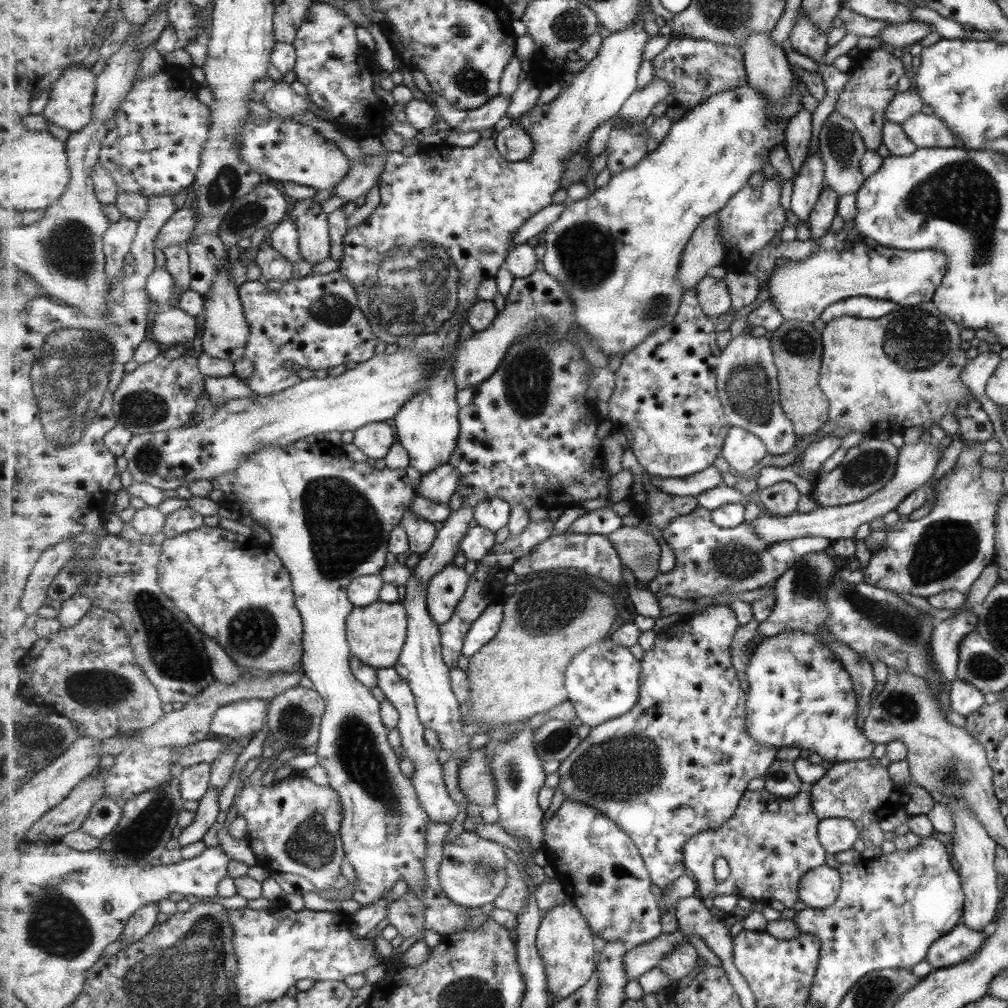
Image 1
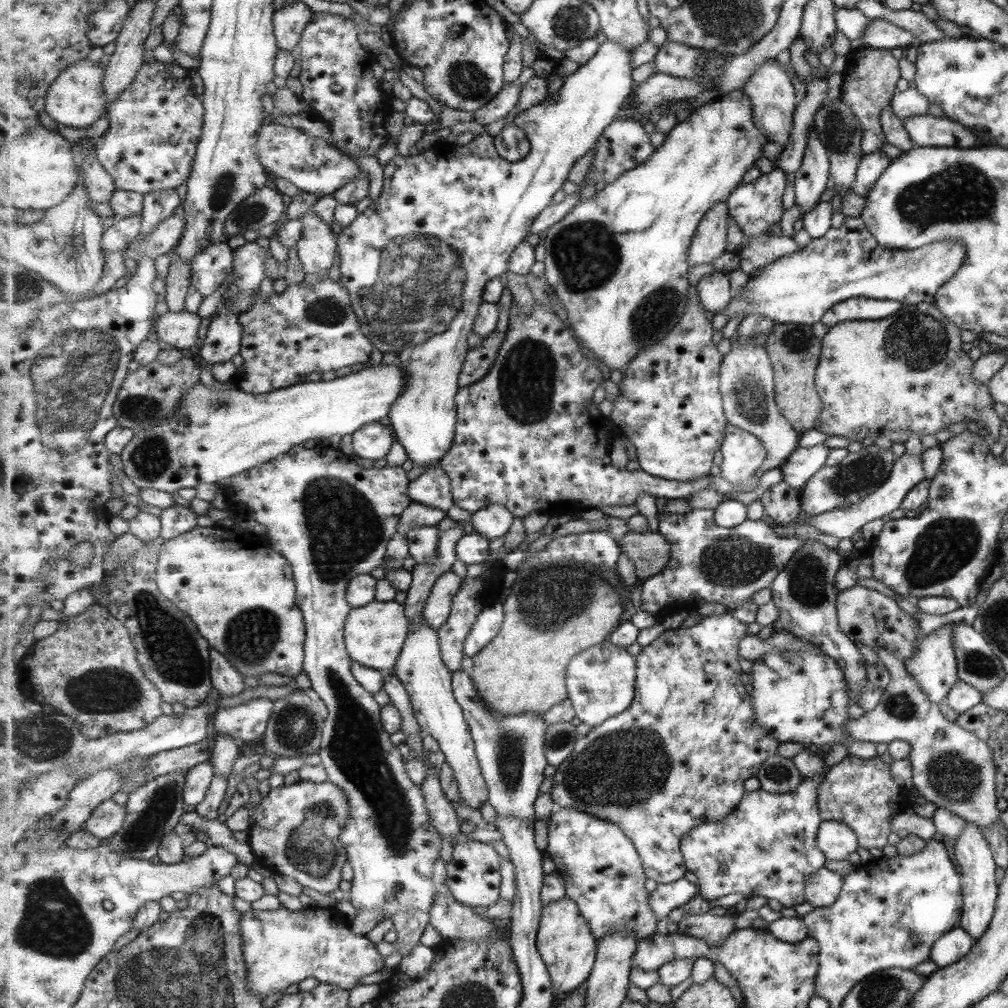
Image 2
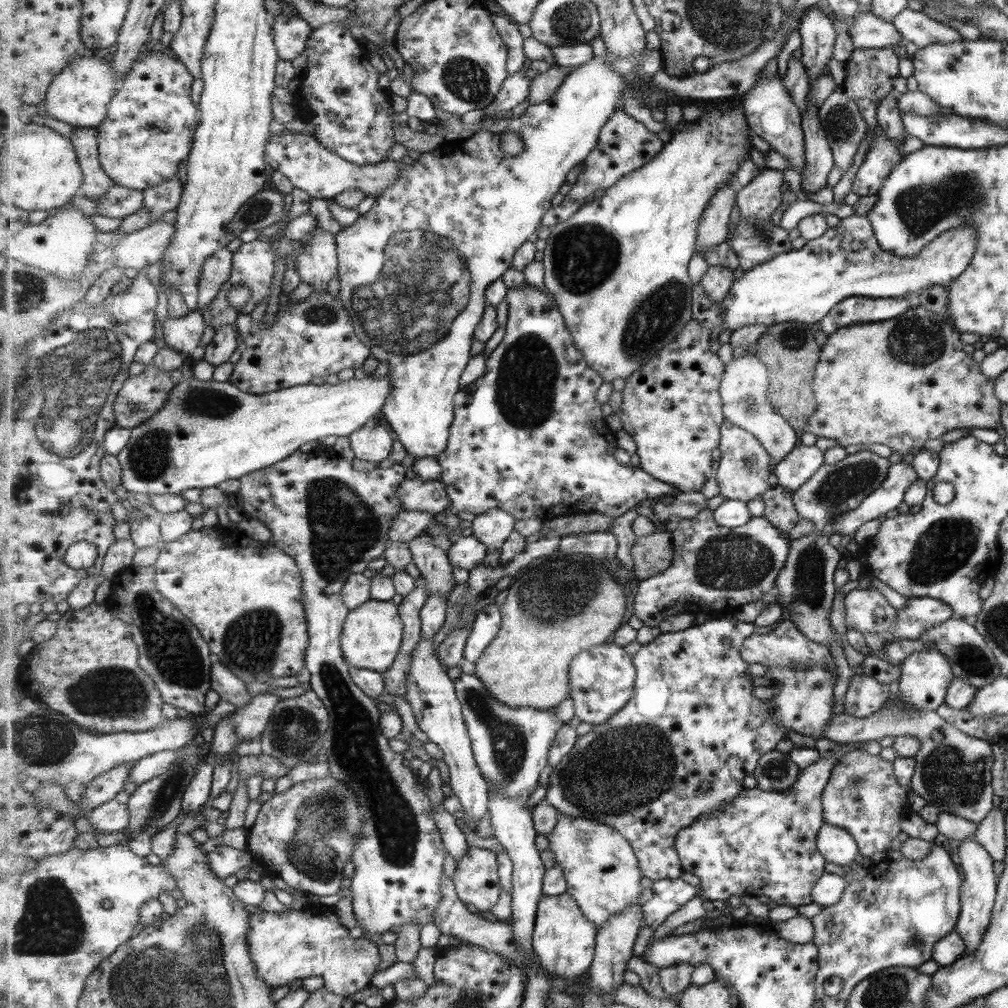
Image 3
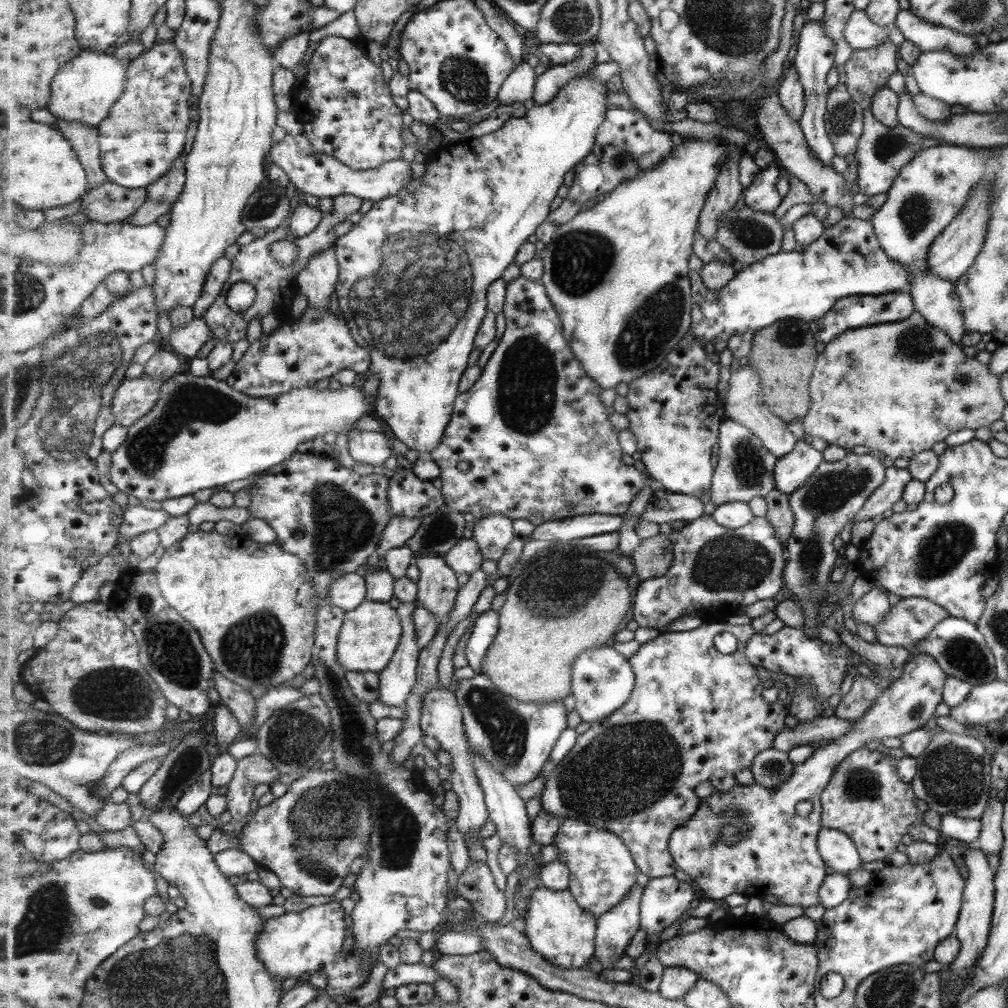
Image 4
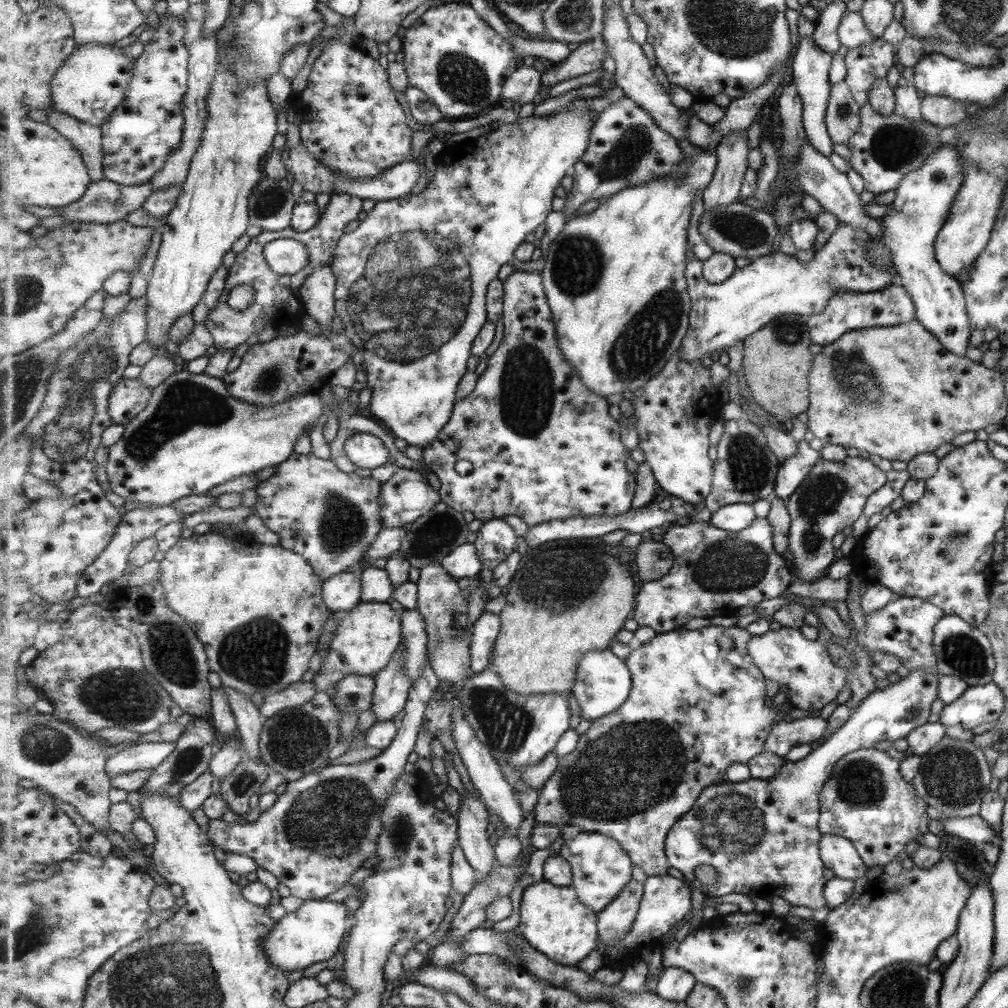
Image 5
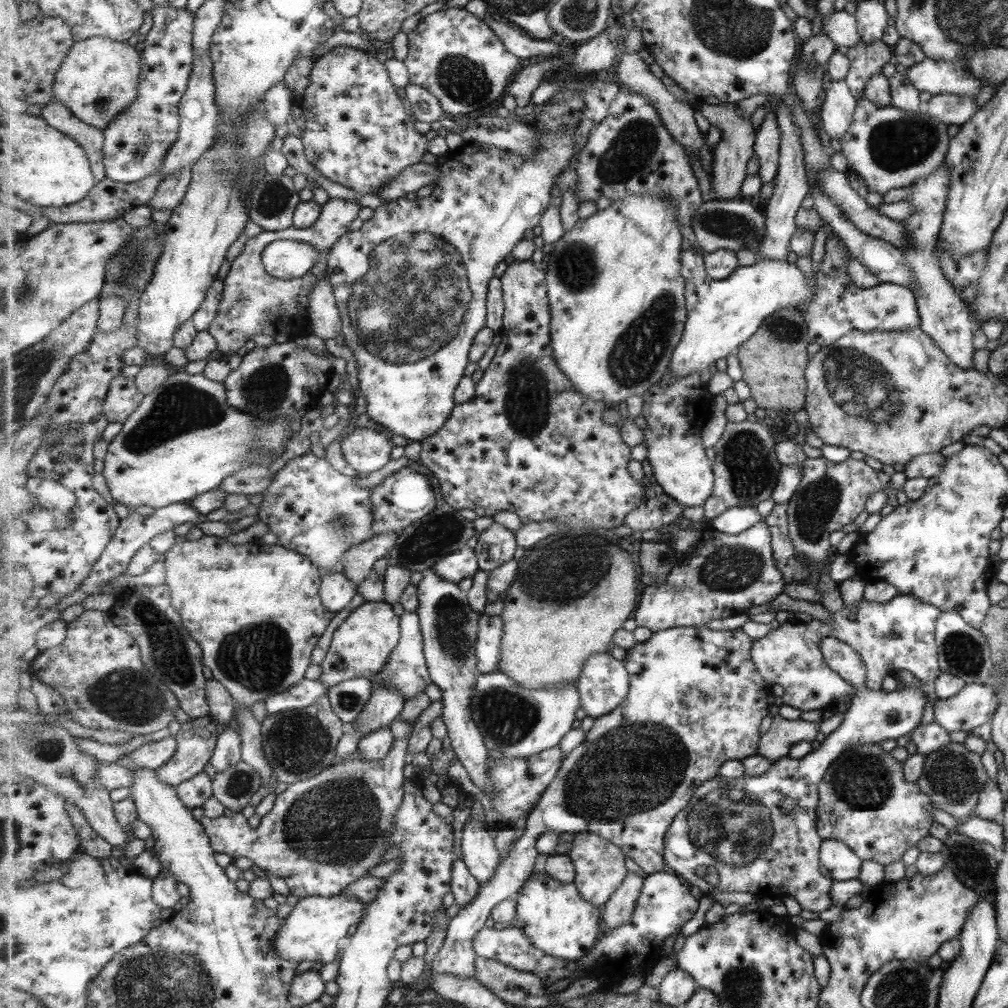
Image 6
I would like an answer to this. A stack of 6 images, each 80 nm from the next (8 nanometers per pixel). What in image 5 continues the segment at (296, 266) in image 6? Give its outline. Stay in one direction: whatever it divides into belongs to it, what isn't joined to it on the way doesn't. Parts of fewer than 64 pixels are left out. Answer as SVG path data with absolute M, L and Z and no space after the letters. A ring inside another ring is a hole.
M277 239L264 252L268 270L281 276L293 276L307 268L310 262L308 248L295 239Z

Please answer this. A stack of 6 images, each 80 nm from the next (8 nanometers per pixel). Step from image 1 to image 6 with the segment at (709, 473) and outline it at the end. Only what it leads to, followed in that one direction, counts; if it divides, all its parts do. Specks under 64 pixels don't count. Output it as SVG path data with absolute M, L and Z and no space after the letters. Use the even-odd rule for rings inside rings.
M514 260L506 270L506 273L500 278L504 290L504 303L506 311L504 314L504 325L501 331L501 342L491 361L491 364L484 372L484 377L477 383L476 396L470 402L456 405L449 421L444 424L444 428L437 432L437 435L429 436L429 439L423 441L422 451L420 452L419 463L434 473L434 476L440 483L442 497L446 502L459 511L461 509L470 509L474 511L477 517L493 518L498 511L512 511L517 514L520 521L543 522L555 521L561 524L572 526L573 530L584 530L585 528L597 528L612 531L618 526L624 524L627 516L637 509L645 500L644 486L633 478L629 472L629 462L631 462L631 446L625 444L621 438L621 430L613 424L603 422L603 412L608 406L602 401L595 401L583 397L571 385L567 376L561 373L557 367L557 362L553 358L552 349L552 308L550 307L550 298L548 295L548 277L544 271L543 265L535 264L529 260Z

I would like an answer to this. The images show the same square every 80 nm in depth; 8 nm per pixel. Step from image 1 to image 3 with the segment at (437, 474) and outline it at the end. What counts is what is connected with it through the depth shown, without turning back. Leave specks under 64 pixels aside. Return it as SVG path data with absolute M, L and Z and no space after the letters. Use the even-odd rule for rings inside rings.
M405 477L397 487L403 511L415 511L439 515L451 507L445 483L437 477L423 481L420 477Z

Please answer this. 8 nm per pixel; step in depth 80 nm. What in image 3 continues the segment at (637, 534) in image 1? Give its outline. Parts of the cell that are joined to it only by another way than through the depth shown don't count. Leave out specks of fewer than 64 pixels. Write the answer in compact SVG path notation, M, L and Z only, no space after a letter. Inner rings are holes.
M660 530L651 536L638 537L633 547L635 577L645 580L665 572L674 559L674 546L672 536Z

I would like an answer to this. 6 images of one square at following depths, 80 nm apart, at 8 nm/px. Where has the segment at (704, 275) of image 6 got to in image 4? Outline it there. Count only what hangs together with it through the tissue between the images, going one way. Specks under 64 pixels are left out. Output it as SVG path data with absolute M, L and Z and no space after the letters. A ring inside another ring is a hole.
M841 216L831 228L825 228L809 246L801 251L781 251L767 258L747 265L736 273L727 286L720 291L710 289L704 283L701 270L691 271L692 280L692 327L690 332L701 344L717 344L721 340L727 342L734 336L763 330L779 319L801 319L810 321L825 315L836 300L846 296L877 296L890 292L908 292L911 288L912 276L905 272L903 264L897 264L880 247L872 232L872 223L855 217Z

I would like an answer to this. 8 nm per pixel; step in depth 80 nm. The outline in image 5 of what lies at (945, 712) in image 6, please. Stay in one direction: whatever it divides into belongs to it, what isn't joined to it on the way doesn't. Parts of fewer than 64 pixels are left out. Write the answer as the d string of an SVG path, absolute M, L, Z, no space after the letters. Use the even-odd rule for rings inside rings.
M992 682L968 686L952 703L943 705L938 721L944 727L961 726L969 730L996 720L1002 706L1001 691Z

